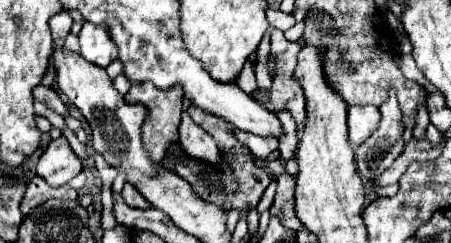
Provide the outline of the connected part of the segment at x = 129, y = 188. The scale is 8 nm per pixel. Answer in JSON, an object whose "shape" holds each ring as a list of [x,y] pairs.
{"shape":[[[124,184],[122,198],[132,208],[148,208],[148,202],[144,202],[144,198],[140,198],[140,194],[136,194],[136,188],[132,184]]]}

